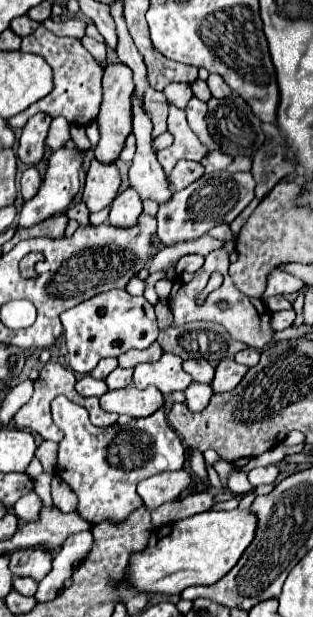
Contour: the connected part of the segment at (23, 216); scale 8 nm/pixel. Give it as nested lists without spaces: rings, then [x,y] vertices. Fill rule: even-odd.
[[[62,148],[62,150],[56,150],[52,152],[50,160],[48,160],[48,170],[46,170],[46,178],[38,190],[38,194],[28,200],[20,214],[18,214],[18,224],[20,228],[30,228],[34,224],[40,224],[44,220],[48,220],[50,216],[62,212],[68,208],[68,204],[72,202],[72,198],[76,196],[80,184],[78,184],[78,172],[82,168],[82,162],[84,162],[84,152],[80,148]]]

